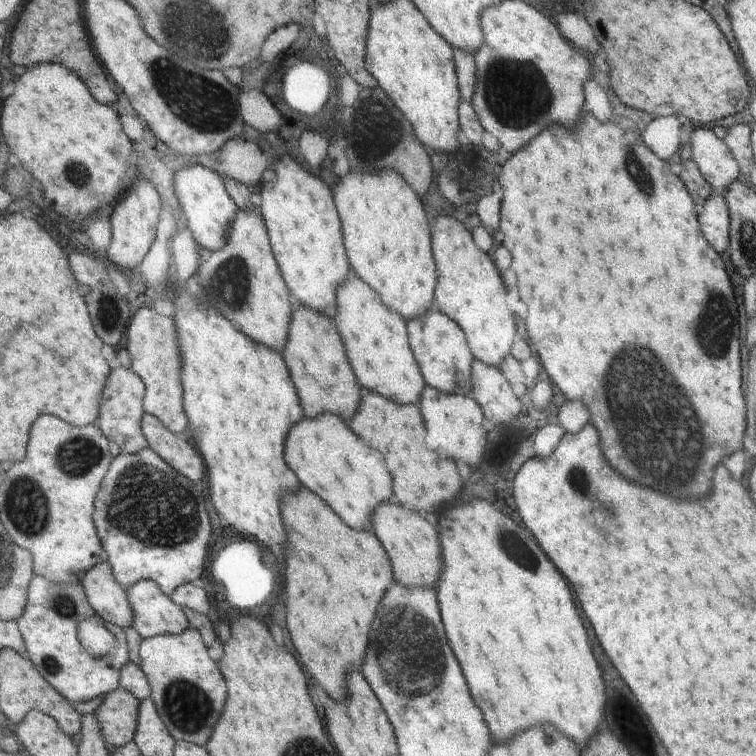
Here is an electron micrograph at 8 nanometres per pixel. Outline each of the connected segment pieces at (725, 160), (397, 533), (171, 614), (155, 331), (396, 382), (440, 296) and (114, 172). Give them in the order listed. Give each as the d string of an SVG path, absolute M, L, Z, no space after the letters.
M710 129L694 130L690 137L692 160L700 169L704 180L712 191L724 194L727 188L737 180L739 166L723 140Z
M390 500L378 506L378 510L374 512L372 528L374 528L374 534L378 534L378 538L382 540L394 564L396 581L407 587L434 587L442 568L441 544L438 544L438 532L428 520Z
M144 579L128 590L136 613L133 628L143 639L163 634L182 634L192 626L185 607L174 602L158 581Z
M141 308L131 322L127 349L130 352L132 368L147 384L145 407L148 413L161 418L176 434L186 432L190 422L185 403L183 385L183 364L177 320L160 315L152 308Z
M352 276L338 286L338 314L334 322L338 322L338 330L342 330L346 354L350 354L350 362L354 362L354 374L358 374L362 388L378 390L378 394L386 394L387 399L394 398L397 403L419 404L425 379L409 345L408 323L398 311L384 306L364 280Z
M435 216L433 249L438 267L434 302L462 326L476 360L500 368L510 355L516 328L514 316L506 306L506 288L494 262L476 248L470 232L452 216Z
M52 62L52 64L38 64L36 68L32 66L32 68L18 80L16 86L18 86L18 88L16 88L16 94L6 100L4 112L2 112L2 114L4 114L4 116L2 116L2 124L4 124L6 142L8 142L10 148L22 158L22 164L26 166L26 170L30 170L30 172L46 186L46 198L48 198L48 202L50 202L60 214L64 214L66 218L70 218L71 220L74 218L74 220L82 222L82 220L86 220L88 214L94 214L96 210L104 208L106 204L110 204L114 198L122 196L129 189L130 182L135 177L135 165L130 161L134 141L126 134L124 123L115 106L100 104L100 102L92 96L90 88L86 86L86 82L84 82L78 74L74 74L74 72L72 72L70 68L66 68L64 64L56 64L56 62Z

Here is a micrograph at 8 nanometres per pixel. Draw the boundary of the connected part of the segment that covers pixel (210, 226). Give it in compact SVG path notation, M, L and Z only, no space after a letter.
M190 163L175 174L176 194L178 195L184 217L195 234L200 246L212 252L221 249L229 236L234 215L238 207L226 192L222 175L200 163Z

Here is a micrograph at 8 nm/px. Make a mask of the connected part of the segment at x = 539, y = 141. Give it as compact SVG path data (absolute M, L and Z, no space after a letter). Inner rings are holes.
M584 114L582 122L578 122L574 130L566 130L564 126L550 126L550 130L542 130L542 134L538 134L538 138L534 138L534 142L526 146L526 150L514 154L502 168L499 166L496 176L504 192L500 222L500 230L504 234L502 244L512 254L510 268L512 272L516 272L518 278L520 300L528 306L526 324L530 334L530 346L532 350L536 350L537 358L542 362L548 376L568 401L580 401L588 407L590 422L597 430L602 430L599 432L600 445L605 459L614 462L614 468L622 470L626 478L634 478L634 482L646 482L646 486L658 486L666 490L666 494L678 494L680 498L708 494L712 486L712 476L716 474L716 466L720 464L720 460L734 451L744 450L743 446L746 446L746 429L749 428L746 418L746 414L749 414L749 409L746 410L749 351L745 345L748 318L743 296L746 279L737 272L727 250L718 254L718 251L710 246L708 239L702 236L700 207L693 201L683 178L674 174L674 166L670 166L670 162L658 158L658 155L646 146L638 132L625 129L615 118L612 118L612 121L598 122L592 114ZM618 376L628 376L628 382ZM636 396L642 396L642 404L636 400ZM648 408L658 408L658 416L666 418L652 418L652 412Z

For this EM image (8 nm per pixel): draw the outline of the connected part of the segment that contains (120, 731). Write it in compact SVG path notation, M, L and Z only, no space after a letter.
M124 688L105 695L96 713L102 725L102 734L112 749L135 740L139 729L141 701Z

